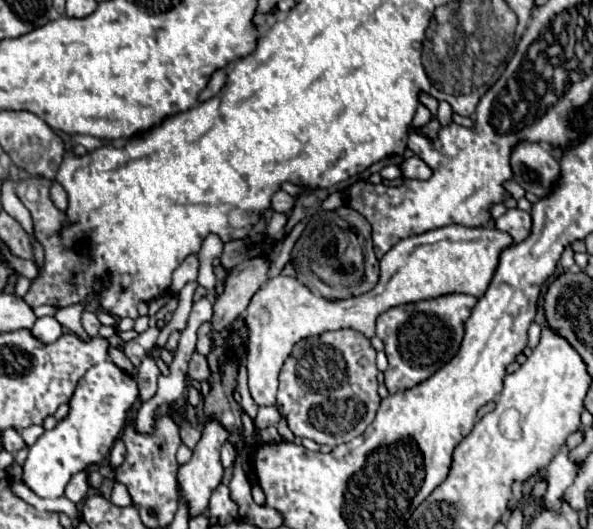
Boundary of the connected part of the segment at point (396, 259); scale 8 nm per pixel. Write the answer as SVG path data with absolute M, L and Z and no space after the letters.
M447 225L415 237L401 239L381 259L381 277L371 293L343 301L325 299L319 291L311 291L295 277L271 277L251 297L243 321L249 331L249 357L245 359L249 371L249 389L257 405L277 403L277 377L281 365L289 357L293 345L305 337L321 335L335 329L357 329L365 337L375 336L375 319L379 313L395 305L439 297L443 293L467 293L481 297L499 265L503 249L515 241L509 233L497 227L465 227Z

